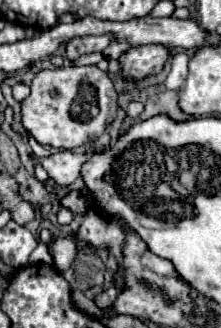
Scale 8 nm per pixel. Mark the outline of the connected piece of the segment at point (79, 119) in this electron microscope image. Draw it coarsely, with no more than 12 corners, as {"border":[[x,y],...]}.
{"border":[[96,66],[40,70],[22,124],[74,150],[104,134],[118,94]]}

